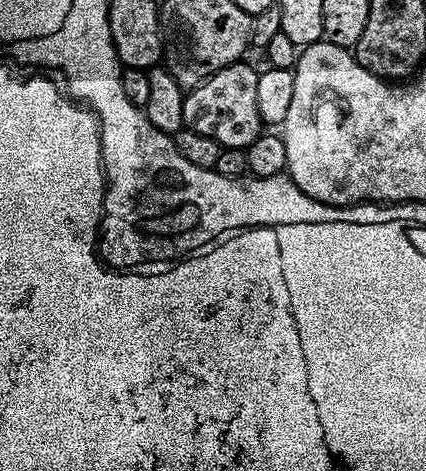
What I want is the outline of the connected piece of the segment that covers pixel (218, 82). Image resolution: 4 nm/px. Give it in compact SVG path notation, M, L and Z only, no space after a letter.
M237 62L218 70L184 97L184 127L214 138L221 148L246 150L262 134L262 121L256 105L260 72L244 63Z

